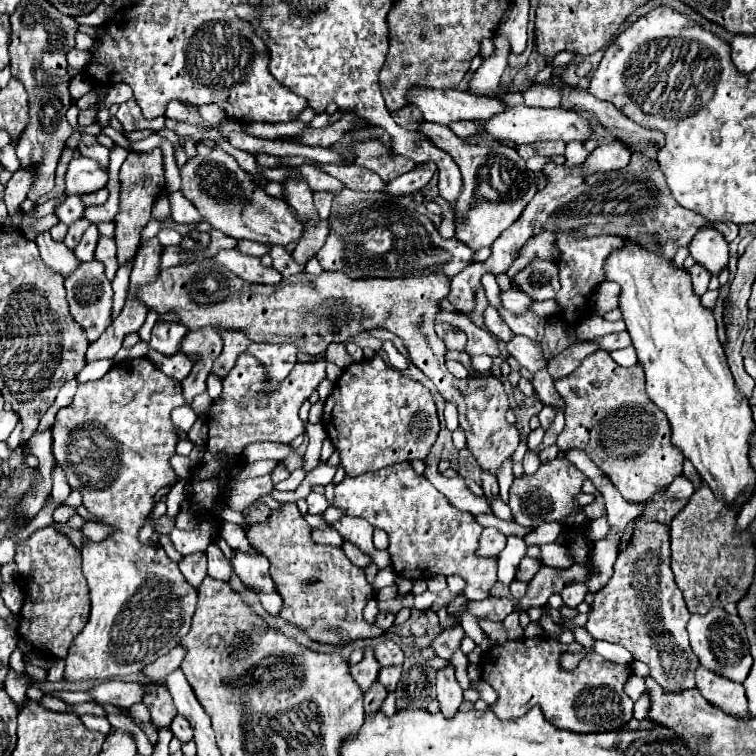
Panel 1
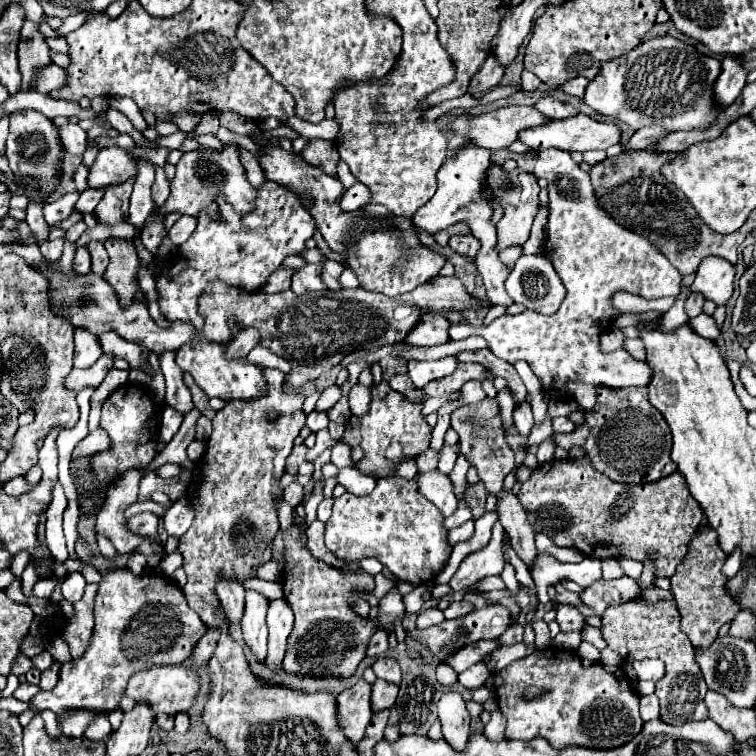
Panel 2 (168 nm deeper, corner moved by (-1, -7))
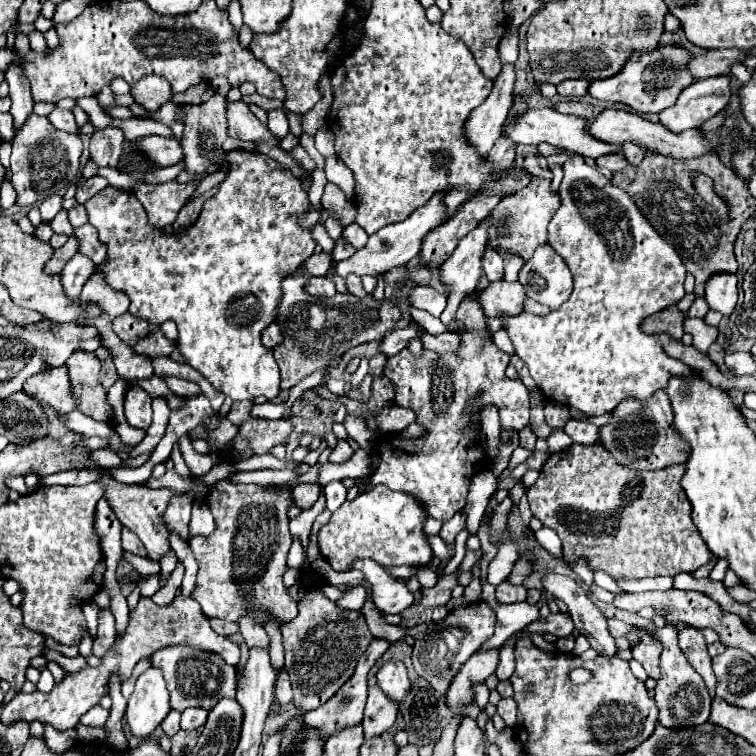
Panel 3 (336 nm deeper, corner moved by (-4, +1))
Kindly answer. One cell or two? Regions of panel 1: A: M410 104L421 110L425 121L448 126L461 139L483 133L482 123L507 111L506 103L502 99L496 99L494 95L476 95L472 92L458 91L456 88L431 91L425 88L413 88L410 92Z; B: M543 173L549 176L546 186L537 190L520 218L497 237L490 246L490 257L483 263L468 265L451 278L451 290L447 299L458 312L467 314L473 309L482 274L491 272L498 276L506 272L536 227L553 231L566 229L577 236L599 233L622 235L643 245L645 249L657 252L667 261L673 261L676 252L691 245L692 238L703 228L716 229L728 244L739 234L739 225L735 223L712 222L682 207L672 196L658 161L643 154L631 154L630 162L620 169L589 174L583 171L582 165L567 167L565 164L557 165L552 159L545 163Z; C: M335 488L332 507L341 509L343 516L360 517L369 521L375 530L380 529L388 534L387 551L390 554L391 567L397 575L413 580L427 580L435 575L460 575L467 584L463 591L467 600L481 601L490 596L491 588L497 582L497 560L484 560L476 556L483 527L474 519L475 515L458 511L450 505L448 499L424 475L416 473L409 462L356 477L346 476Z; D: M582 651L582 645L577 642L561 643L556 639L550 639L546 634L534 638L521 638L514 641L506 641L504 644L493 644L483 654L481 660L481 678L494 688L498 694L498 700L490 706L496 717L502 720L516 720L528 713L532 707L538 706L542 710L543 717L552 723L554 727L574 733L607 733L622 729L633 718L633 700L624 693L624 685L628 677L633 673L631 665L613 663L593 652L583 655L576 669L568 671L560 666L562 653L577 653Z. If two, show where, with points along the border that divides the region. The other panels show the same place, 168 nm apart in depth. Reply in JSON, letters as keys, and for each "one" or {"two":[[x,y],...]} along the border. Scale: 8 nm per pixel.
{"A":{"two":[[480,124],[472,120],[456,120],[447,125]]},"B":"one","C":"one","D":"one"}

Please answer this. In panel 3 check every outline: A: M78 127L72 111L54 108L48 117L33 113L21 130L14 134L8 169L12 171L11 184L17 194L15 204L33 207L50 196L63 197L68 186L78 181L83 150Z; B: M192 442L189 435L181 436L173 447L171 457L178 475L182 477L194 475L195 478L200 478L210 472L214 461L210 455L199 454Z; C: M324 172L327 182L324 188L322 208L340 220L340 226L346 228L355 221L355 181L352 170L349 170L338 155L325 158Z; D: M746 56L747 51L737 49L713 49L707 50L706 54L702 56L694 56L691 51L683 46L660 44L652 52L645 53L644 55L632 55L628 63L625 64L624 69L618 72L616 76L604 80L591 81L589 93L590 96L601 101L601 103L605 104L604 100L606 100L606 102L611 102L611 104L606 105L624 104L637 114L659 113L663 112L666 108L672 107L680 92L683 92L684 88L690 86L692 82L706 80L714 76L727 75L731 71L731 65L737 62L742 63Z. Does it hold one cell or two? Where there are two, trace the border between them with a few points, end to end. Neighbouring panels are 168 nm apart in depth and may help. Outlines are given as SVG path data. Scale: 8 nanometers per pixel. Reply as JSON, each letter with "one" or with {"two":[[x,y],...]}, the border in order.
{"A":{"two":[[47,117],[56,128],[77,133]]},"B":{"two":[[177,443],[179,452],[191,474]]},"C":{"two":[[328,182],[336,185],[354,201]]},"D":{"two":[[694,57],[686,64],[686,69],[695,80]]}}

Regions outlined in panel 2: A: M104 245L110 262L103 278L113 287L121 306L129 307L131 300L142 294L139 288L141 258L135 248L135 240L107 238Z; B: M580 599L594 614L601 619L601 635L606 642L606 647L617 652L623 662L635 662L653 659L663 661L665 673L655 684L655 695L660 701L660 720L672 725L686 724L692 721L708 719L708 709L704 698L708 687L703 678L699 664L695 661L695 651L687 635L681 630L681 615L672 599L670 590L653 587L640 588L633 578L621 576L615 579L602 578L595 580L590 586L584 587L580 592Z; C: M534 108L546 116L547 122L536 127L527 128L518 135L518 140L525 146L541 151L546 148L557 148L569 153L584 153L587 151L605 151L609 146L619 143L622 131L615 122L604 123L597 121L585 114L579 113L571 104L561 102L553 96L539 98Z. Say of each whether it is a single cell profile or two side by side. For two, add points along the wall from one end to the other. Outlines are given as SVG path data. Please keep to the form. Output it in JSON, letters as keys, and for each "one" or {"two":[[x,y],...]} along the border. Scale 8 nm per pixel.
{"A":"one","B":{"two":[[671,599],[665,597],[650,603],[638,596],[628,602],[609,605],[601,615]]},"C":{"two":[[578,113],[560,119],[547,119]]}}

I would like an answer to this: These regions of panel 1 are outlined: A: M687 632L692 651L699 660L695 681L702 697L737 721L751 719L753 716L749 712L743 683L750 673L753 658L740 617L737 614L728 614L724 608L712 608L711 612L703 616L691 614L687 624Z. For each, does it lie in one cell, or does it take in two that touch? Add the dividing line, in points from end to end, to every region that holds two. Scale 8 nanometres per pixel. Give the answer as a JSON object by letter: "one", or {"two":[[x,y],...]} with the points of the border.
{"A":{"two":[[699,665],[701,664],[711,672],[742,684]]}}

